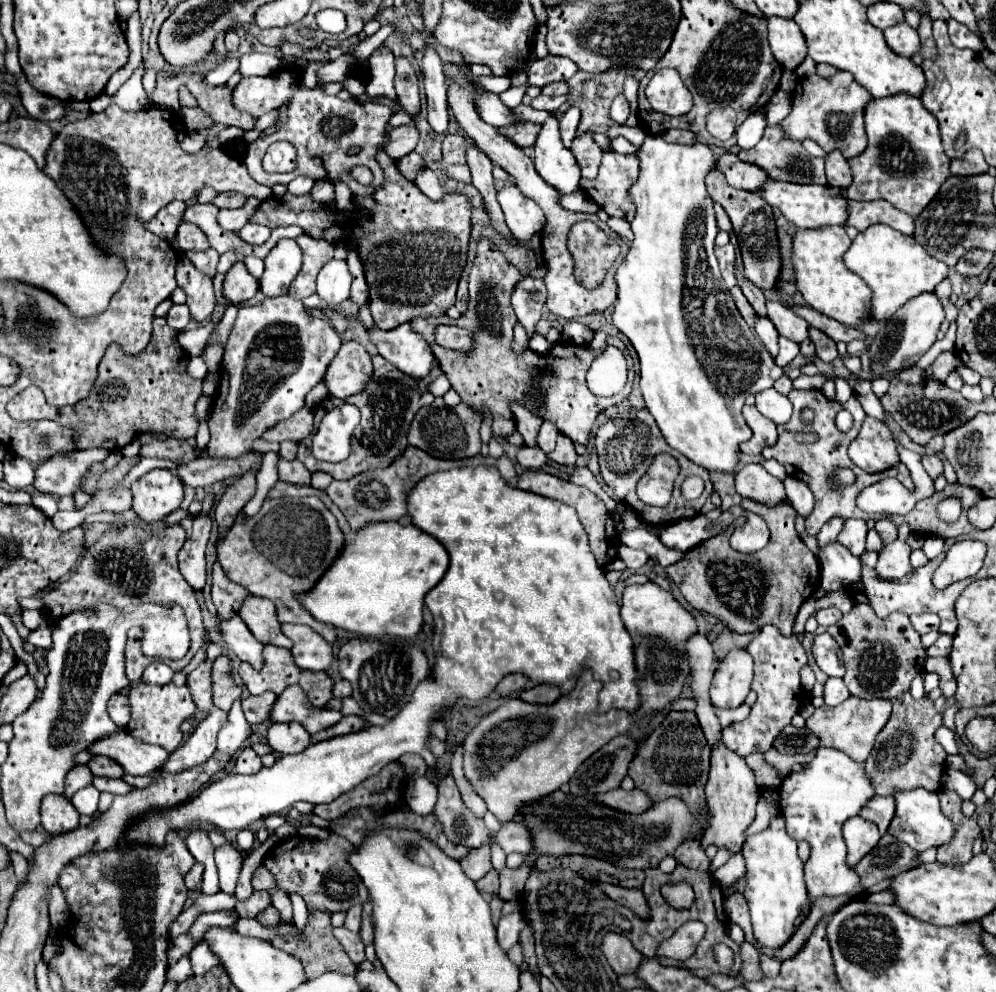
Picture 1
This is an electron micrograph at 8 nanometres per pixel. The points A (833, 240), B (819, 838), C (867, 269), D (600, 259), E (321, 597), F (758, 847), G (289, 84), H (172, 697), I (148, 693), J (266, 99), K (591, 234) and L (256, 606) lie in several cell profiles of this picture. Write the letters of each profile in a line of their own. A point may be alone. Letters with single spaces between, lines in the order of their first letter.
A
B
C
D K
E
F
G J
H I
L

